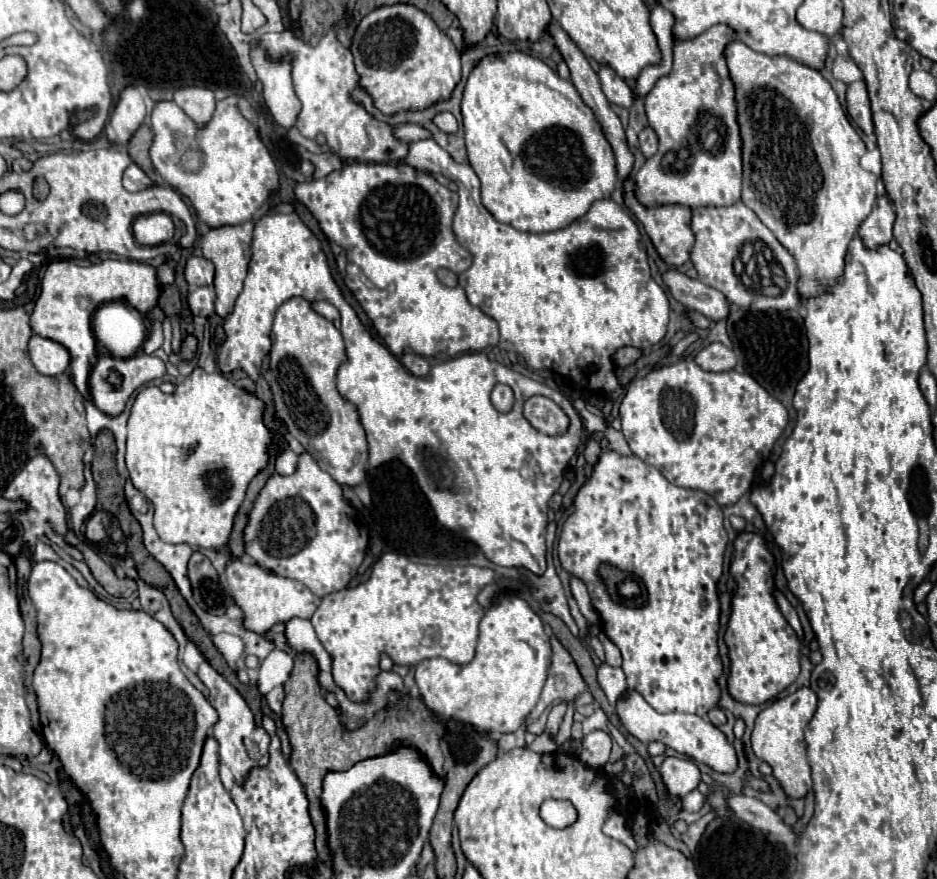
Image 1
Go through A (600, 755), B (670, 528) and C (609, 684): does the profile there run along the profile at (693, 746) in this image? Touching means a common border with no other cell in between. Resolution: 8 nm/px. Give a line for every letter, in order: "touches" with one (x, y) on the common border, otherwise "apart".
A: apart
B: touches (663, 712)
C: touches (620, 696)

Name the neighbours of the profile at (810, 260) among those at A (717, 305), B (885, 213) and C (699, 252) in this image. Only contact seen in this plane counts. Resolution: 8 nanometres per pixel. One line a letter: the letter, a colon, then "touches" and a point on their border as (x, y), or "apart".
A: apart
B: touches (864, 220)
C: touches (780, 243)

